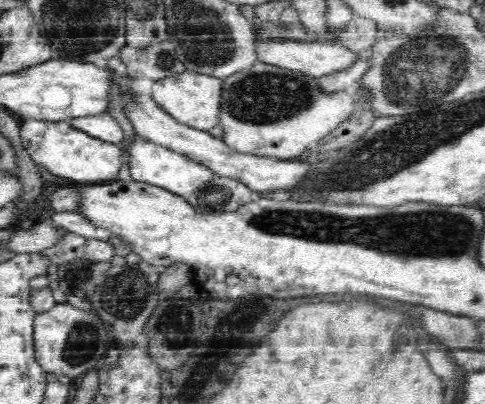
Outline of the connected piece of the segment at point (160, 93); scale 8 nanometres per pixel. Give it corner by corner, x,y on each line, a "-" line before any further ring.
184,70
153,84
152,98
168,113
185,125
200,130
212,130
220,125
224,79

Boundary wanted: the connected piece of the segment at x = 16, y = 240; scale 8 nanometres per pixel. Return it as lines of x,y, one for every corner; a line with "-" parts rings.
51,220
34,223
31,228
18,232
12,236
11,242
2,248
10,248
15,253
22,252
46,252
59,246
71,232
61,226
55,225

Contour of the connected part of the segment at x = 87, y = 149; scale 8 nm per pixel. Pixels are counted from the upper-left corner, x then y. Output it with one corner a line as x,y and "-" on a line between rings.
25,119
20,124
22,144
30,154
32,160
40,166
44,166
48,172
58,178
66,178
80,184
102,184
117,180
117,174
122,170
122,152
119,144
101,141
99,138
88,136
88,134
69,126
69,121
50,122
42,120

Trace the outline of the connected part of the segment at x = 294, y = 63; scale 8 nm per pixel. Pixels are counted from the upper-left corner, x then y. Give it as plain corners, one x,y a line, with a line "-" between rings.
268,42
268,44
259,44
259,60
280,68
287,68
294,72
309,76
310,78
320,78
324,76
334,76
340,72
350,70
360,62
360,53
348,49
344,45
338,44
298,44
297,42

